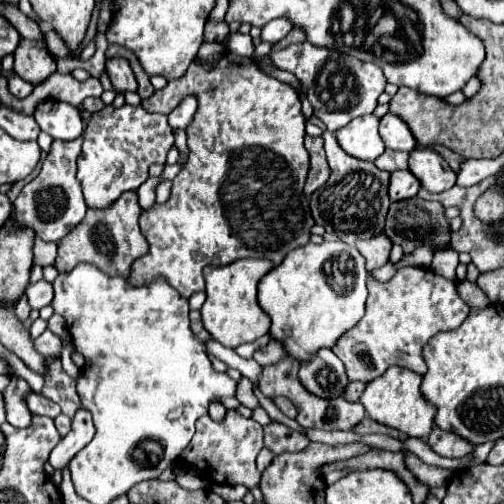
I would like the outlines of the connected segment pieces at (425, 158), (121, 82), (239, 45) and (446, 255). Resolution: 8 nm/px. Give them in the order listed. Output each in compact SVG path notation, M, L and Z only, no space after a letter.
M413 150L409 158L409 170L429 192L445 192L457 180L457 174L433 150Z
M109 58L107 64L107 74L111 78L113 90L117 94L125 94L125 92L137 92L137 80L135 74L129 66L129 62L125 58Z
M231 32L229 36L229 46L227 50L231 54L237 54L237 56L251 56L253 54L253 42L251 42L251 36L249 34L241 34L241 32Z
M452 249L441 250L431 262L431 270L455 280L455 268L459 264L459 254Z

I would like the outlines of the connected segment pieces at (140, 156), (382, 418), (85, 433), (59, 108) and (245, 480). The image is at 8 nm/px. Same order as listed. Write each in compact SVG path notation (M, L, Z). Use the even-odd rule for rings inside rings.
M129 104L123 108L105 106L91 114L83 132L81 156L77 160L77 180L81 182L87 206L107 208L123 192L137 190L147 180L151 164L165 164L173 142L173 128L165 114L149 114L141 106Z
M391 366L387 368L387 372L375 380L371 380L365 386L365 392L361 394L359 402L365 406L369 418L377 420L379 424L397 428L409 436L429 436L431 428L433 428L433 416L435 416L435 408L425 402L425 398L419 392L419 384L421 384L421 376L415 374L409 368L401 368L401 366Z
M79 406L79 410L73 416L73 426L71 432L53 448L49 462L55 470L61 470L63 466L69 464L69 460L85 448L95 436L95 424L91 418L91 412L85 406Z
M45 100L37 106L35 120L55 140L75 140L83 132L79 110L67 102Z
M227 410L223 422L213 422L209 416L197 420L197 432L181 454L181 462L189 468L195 468L199 474L203 472L205 478L213 480L215 484L245 484L247 488L259 486L259 470L255 468L255 458L263 448L263 428L255 420L239 416L235 410Z

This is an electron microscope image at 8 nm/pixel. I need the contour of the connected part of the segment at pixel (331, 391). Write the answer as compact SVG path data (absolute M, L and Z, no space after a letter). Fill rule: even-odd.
M321 348L309 360L301 362L299 380L309 392L315 392L315 396L321 398L343 394L349 382L341 360L329 348Z

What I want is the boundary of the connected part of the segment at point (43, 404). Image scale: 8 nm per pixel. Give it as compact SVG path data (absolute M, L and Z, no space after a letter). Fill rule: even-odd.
M33 394L27 398L27 406L31 410L31 414L39 414L39 416L49 416L55 418L61 414L61 406L55 404L53 400L41 396L41 394Z

